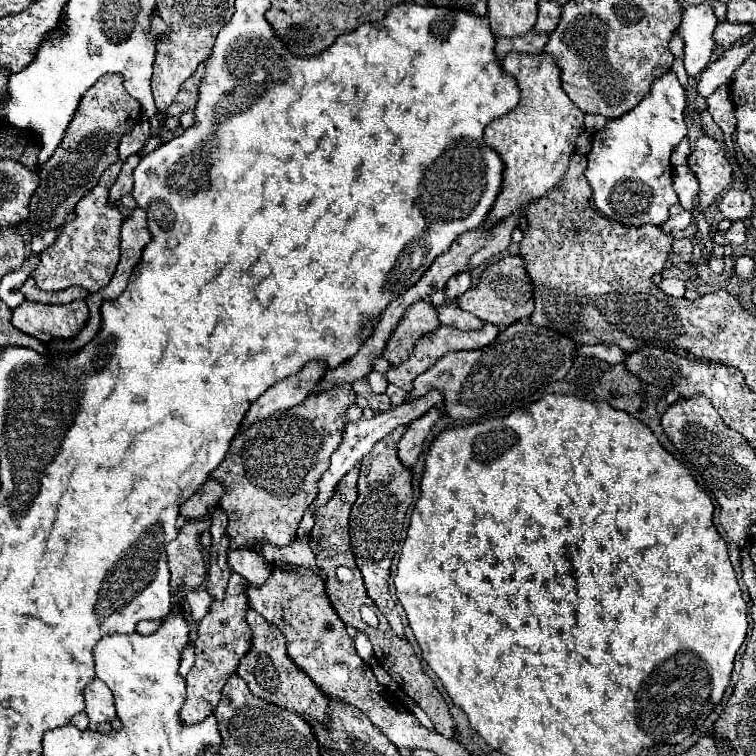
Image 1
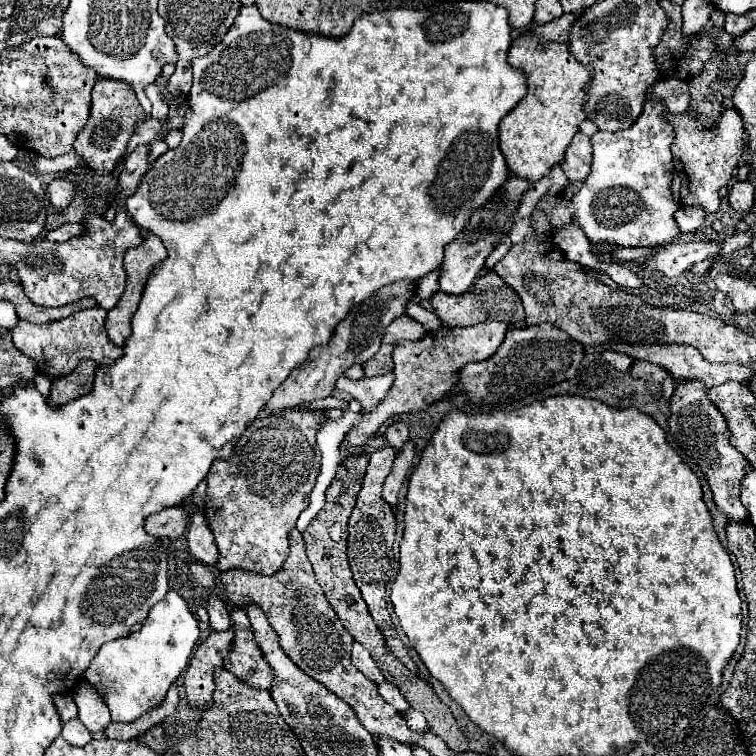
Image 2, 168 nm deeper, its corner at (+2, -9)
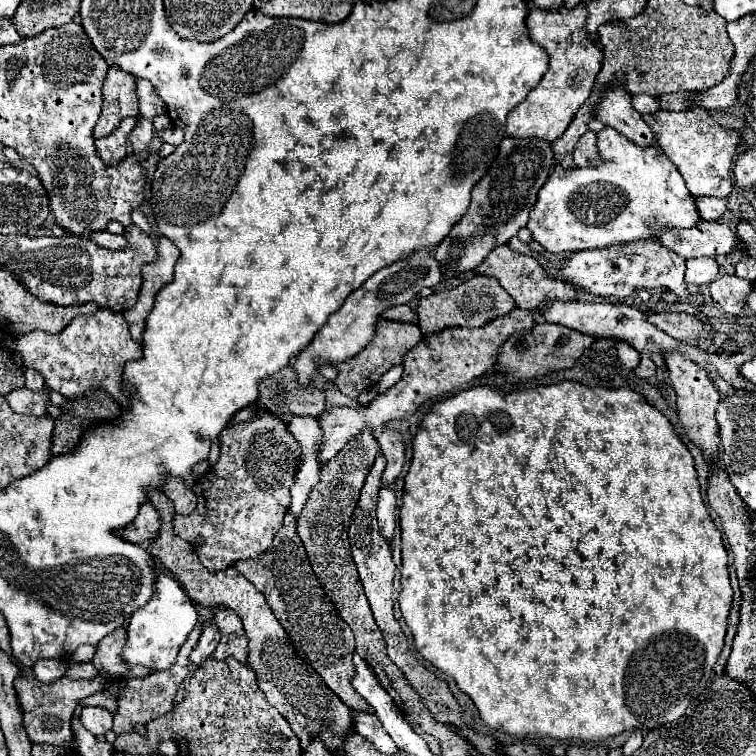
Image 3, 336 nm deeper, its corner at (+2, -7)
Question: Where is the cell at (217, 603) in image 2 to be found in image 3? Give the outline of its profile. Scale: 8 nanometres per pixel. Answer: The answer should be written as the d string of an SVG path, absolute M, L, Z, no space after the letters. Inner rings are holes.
M206 625L204 631L202 631L202 637L200 637L200 641L198 641L198 645L194 647L194 651L192 651L192 655L190 655L190 661L196 665L196 669L202 667L202 663L204 663L208 657L212 657L218 641L220 641L218 629L216 629L214 625Z

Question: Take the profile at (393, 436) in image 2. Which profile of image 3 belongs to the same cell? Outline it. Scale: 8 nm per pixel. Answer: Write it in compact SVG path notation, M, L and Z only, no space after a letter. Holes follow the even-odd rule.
M384 427L380 433L378 433L378 443L382 447L382 455L386 457L386 469L384 469L384 475L382 475L382 487L388 487L396 481L396 477L400 475L402 471L402 465L404 465L404 441L402 441L402 435L394 429L388 429Z

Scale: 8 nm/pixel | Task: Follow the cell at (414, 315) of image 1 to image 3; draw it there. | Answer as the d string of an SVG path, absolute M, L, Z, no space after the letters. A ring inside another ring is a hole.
M380 319L376 323L376 335L372 337L372 341L354 357L342 361L342 363L332 363L332 367L338 369L338 377L334 379L334 385L338 391L342 391L344 395L356 399L362 391L374 387L380 377L394 365L402 365L402 359L406 355L406 351L410 351L416 343L422 341L422 331L418 325L412 323L400 323L400 321L386 321Z

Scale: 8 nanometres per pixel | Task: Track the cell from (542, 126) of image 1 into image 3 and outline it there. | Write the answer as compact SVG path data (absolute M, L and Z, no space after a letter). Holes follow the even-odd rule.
M582 3L572 9L532 9L528 13L526 25L530 29L530 37L550 55L550 67L526 99L510 111L506 123L506 133L510 137L540 137L552 143L568 129L580 105L590 97L594 79L602 67L602 49L586 33L586 17L588 11Z

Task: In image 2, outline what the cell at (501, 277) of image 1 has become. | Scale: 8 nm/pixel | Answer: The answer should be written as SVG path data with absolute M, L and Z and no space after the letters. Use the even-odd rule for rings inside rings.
M486 271L484 275L480 275L474 281L470 291L466 291L462 295L448 295L448 293L438 291L438 293L434 293L434 297L430 297L430 303L434 307L434 313L440 317L442 325L446 325L446 327L468 327L468 325L476 325L476 323L492 321L492 319L506 321L510 325L518 325L524 321L522 299L494 271Z

